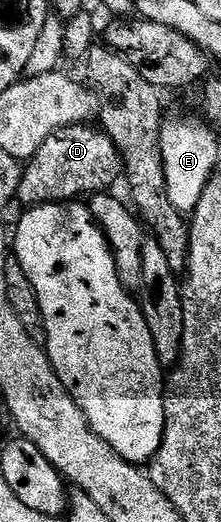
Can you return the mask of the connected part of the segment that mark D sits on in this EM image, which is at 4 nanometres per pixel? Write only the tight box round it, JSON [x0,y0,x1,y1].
[17,124,123,208]

